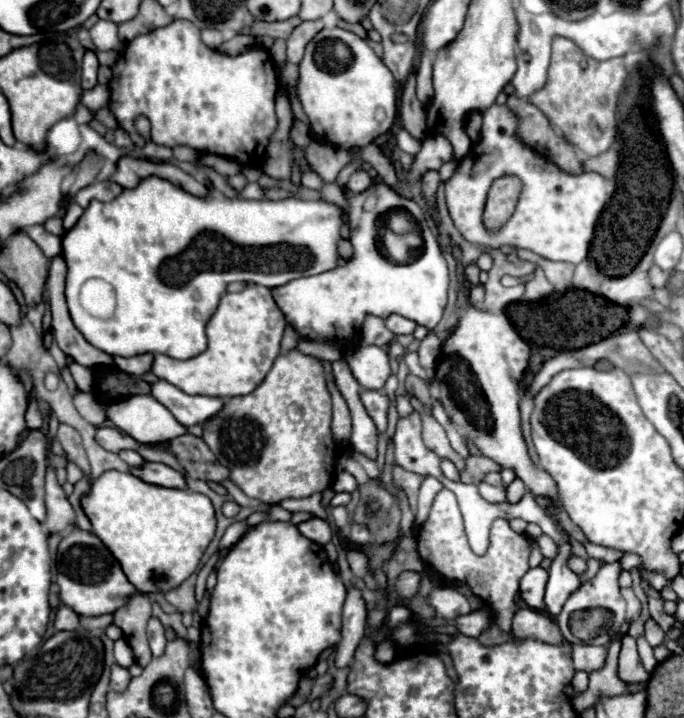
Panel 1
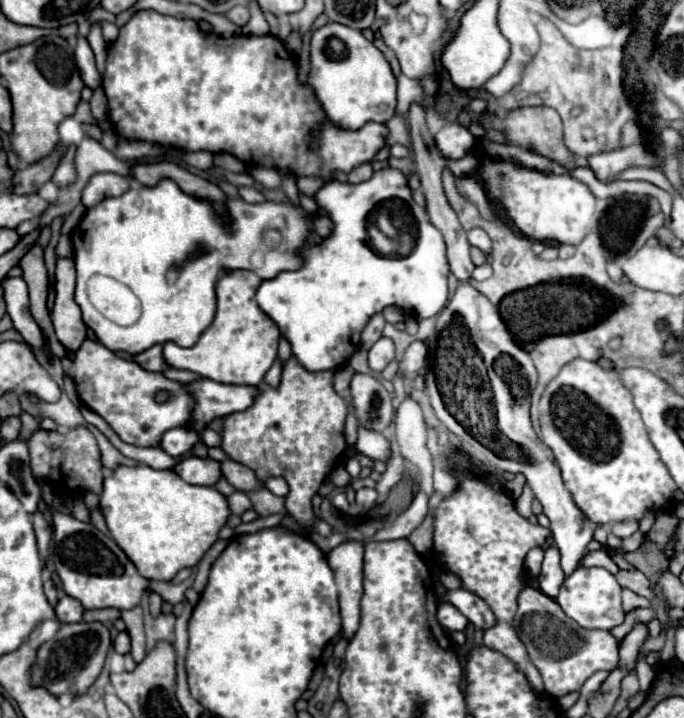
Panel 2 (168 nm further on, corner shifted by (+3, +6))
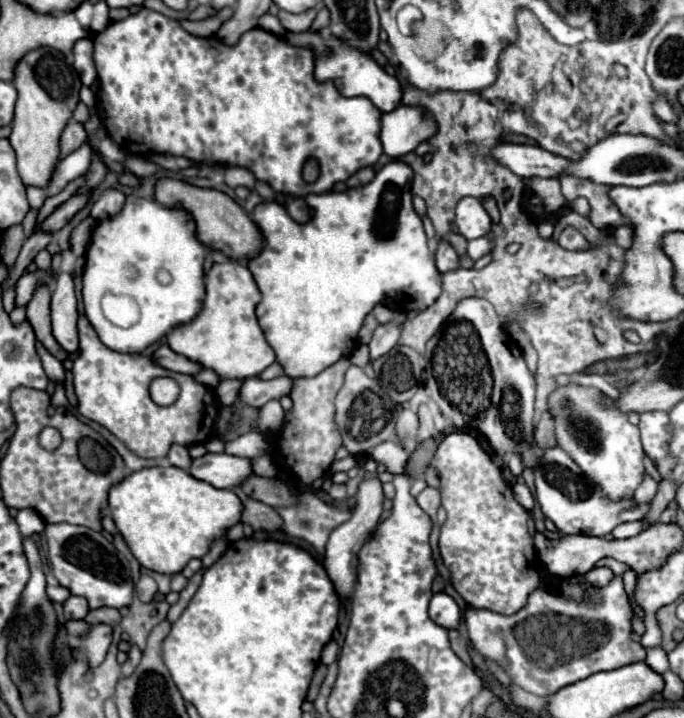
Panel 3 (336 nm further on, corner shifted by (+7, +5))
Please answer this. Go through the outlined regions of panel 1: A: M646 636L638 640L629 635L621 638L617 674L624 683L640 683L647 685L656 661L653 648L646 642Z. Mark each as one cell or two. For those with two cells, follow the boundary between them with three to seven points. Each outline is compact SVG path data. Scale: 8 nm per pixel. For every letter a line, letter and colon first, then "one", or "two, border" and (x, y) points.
A: two, border (637, 640), (636, 648), (641, 664), (650, 673)

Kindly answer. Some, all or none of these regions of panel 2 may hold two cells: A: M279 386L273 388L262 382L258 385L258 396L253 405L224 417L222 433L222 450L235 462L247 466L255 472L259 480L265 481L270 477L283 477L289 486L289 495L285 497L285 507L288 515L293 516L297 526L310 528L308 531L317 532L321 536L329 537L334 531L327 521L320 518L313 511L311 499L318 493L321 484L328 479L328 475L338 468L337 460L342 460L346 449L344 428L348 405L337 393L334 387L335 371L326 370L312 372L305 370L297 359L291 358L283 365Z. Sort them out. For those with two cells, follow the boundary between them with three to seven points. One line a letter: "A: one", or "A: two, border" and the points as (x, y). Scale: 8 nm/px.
A: one

